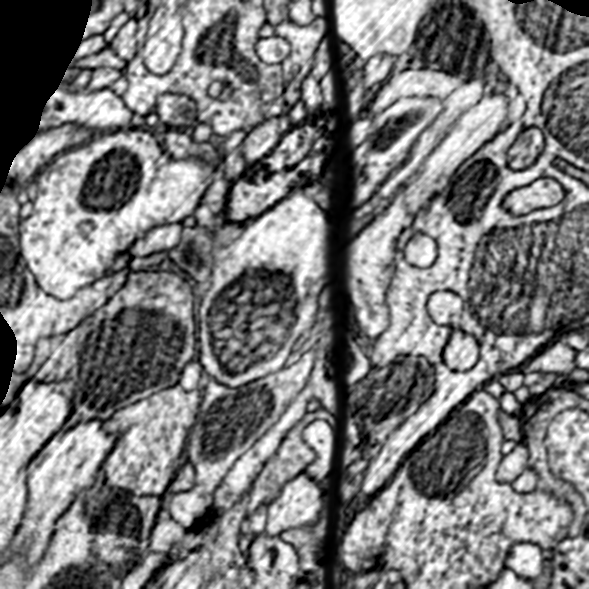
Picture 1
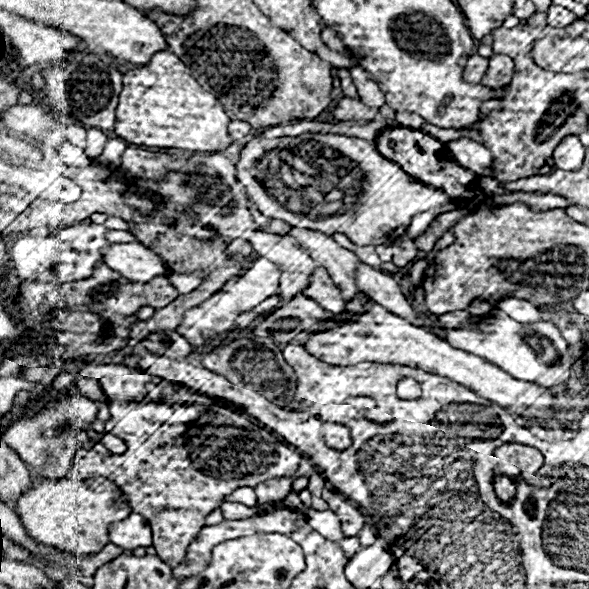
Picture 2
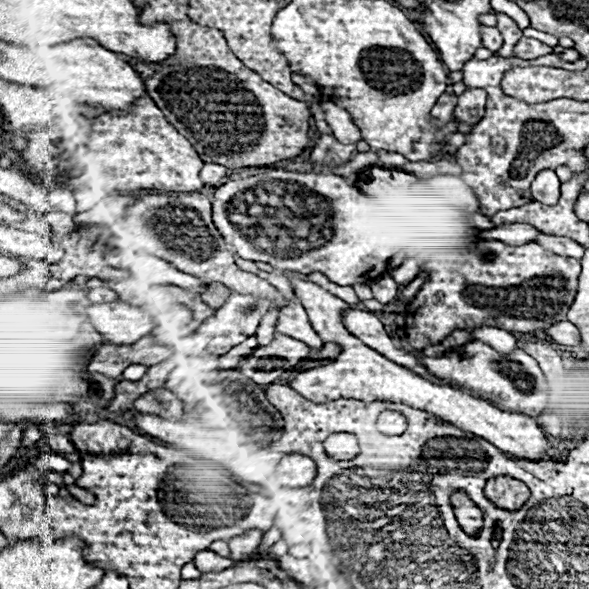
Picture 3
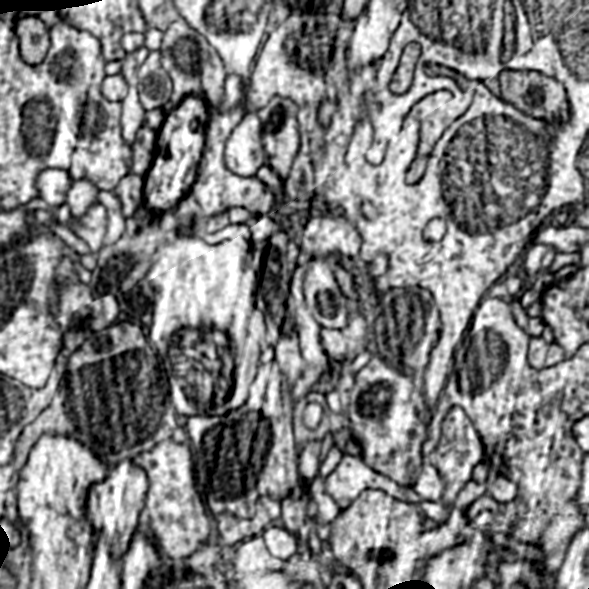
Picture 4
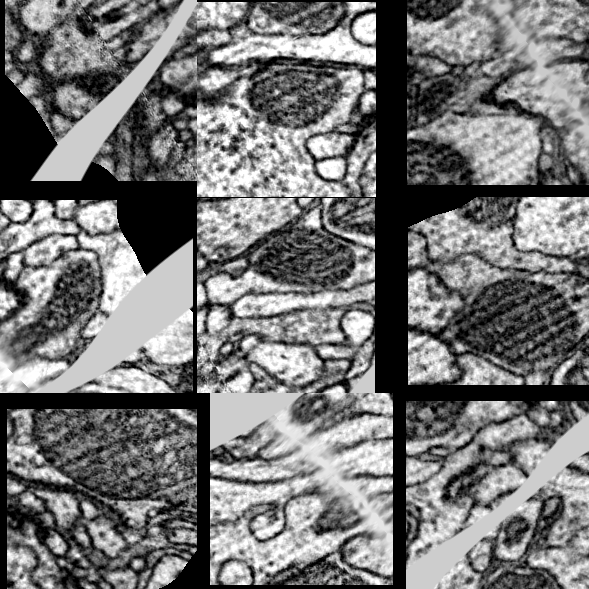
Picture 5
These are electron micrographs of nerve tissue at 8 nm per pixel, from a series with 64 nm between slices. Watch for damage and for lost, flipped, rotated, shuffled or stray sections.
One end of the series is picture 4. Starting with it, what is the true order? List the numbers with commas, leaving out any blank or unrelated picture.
4, 5, 1, 3, 2

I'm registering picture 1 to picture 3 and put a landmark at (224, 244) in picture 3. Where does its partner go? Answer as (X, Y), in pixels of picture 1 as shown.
(264, 377)

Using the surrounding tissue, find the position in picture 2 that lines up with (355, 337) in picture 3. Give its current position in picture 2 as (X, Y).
(374, 299)

